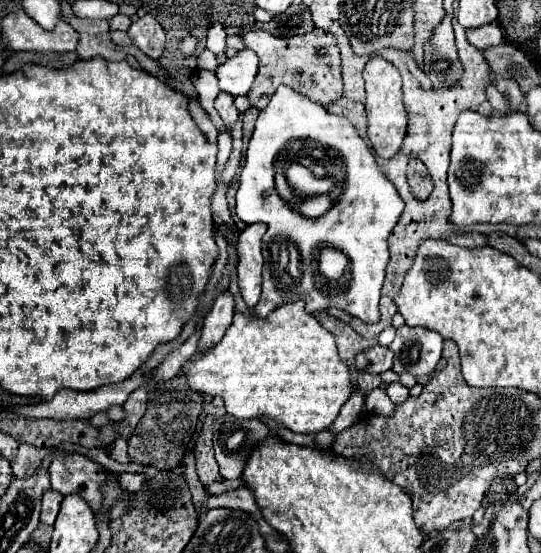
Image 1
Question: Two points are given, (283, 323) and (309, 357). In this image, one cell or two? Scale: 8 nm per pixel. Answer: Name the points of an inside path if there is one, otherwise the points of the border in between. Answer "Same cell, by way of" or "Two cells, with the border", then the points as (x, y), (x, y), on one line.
Same cell, by way of (297, 341)

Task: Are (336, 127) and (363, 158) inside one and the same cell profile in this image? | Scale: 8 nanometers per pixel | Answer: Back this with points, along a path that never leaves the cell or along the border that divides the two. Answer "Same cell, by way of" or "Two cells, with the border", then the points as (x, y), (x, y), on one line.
Same cell, by way of (345, 143)

